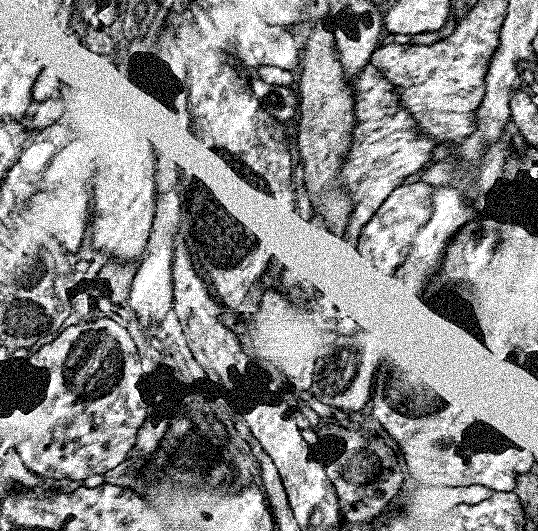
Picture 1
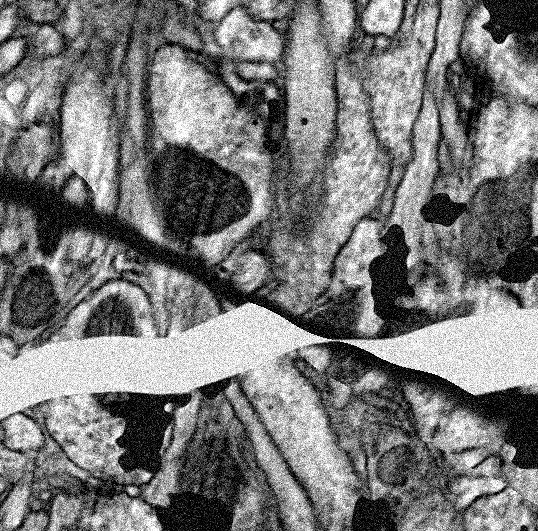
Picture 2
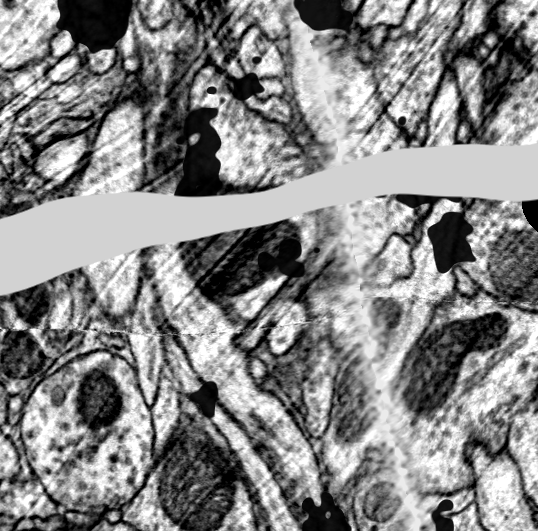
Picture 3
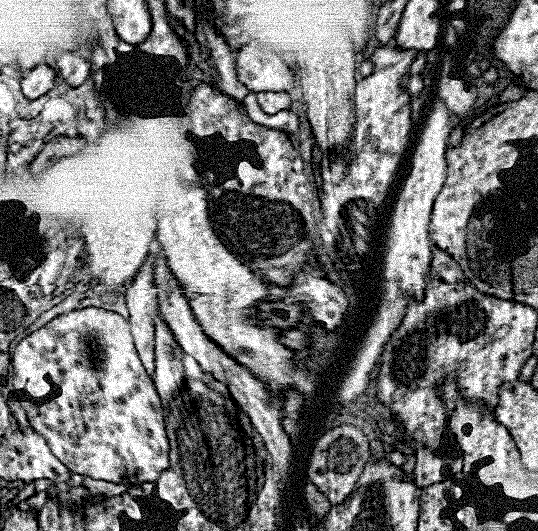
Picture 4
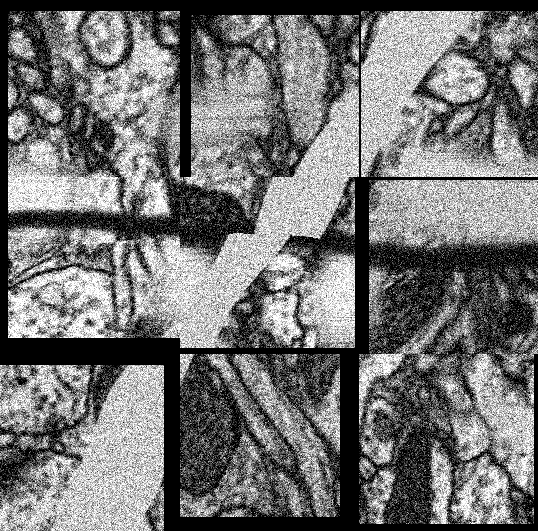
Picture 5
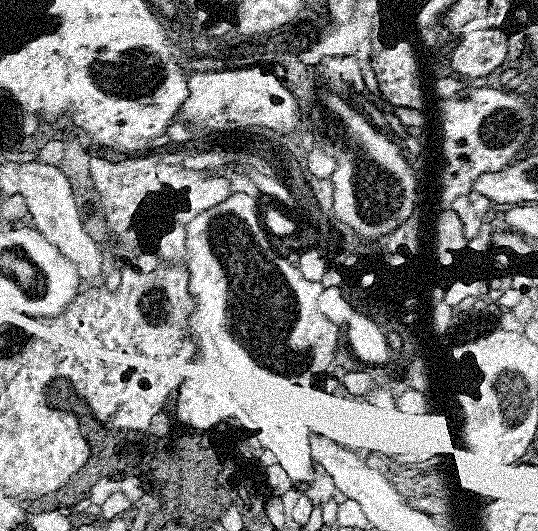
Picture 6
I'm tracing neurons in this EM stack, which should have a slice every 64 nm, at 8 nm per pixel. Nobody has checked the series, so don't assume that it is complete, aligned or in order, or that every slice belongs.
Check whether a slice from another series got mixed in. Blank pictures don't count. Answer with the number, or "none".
6

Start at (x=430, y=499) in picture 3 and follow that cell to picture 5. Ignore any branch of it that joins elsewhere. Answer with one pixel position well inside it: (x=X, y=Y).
(x=472, y=438)

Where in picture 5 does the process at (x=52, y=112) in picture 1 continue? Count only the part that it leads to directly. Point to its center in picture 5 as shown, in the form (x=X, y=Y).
(x=18, y=124)

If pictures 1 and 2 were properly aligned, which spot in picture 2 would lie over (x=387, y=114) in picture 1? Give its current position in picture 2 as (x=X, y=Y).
(x=358, y=128)

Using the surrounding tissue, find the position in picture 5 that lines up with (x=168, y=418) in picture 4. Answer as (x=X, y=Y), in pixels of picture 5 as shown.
(x=98, y=376)

